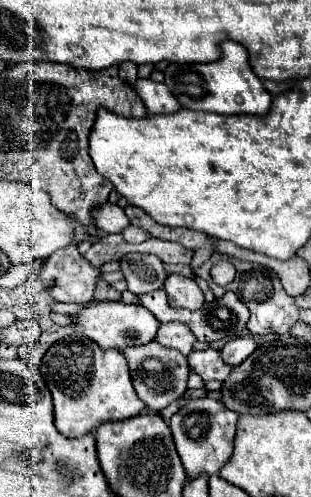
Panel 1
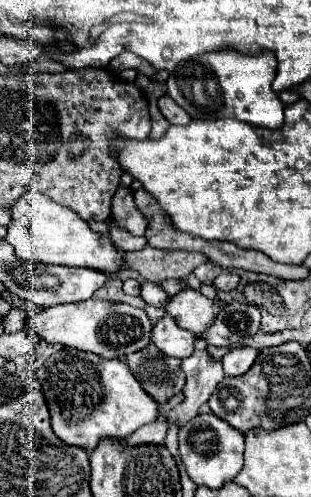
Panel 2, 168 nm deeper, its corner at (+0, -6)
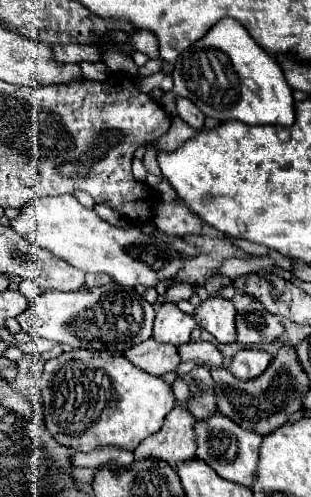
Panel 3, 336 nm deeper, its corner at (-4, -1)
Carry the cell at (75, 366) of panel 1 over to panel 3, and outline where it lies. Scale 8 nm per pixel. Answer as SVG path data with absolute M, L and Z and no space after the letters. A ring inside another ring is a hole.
M89 349L65 351L59 357L49 359L43 371L41 397L49 433L57 439L57 443L73 447L77 451L93 451L101 445L119 445L121 449L133 451L147 435L157 433L161 429L165 415L177 403L171 387L163 379L143 373L139 367L131 365L131 361L127 361L123 355Z

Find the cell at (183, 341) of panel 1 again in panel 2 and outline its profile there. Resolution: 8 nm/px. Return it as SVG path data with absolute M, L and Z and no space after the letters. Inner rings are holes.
M165 314L151 330L151 342L167 356L173 358L187 358L193 354L195 336L187 330L181 330L175 320Z

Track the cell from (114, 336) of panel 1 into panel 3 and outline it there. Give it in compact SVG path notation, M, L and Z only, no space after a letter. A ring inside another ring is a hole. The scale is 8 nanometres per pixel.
M117 283L81 289L75 293L39 293L35 301L31 301L17 317L21 329L33 337L45 337L55 343L65 343L73 349L95 349L111 353L125 353L131 349L131 345L147 341L153 333L153 319L153 307L133 289L121 289Z

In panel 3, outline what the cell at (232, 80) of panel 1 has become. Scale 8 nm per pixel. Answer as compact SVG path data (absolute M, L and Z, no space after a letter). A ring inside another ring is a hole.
M223 19L209 33L181 51L173 69L173 95L191 99L207 117L237 119L247 125L293 125L293 95L279 63L251 37L237 19Z

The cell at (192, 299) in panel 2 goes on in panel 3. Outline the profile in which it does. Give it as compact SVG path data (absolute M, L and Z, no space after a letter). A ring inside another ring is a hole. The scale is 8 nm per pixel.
M217 295L217 297L203 299L195 307L193 317L197 325L209 331L219 343L233 343L235 341L235 313L237 311L233 303Z

